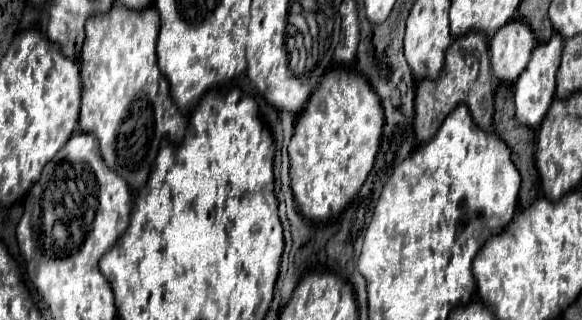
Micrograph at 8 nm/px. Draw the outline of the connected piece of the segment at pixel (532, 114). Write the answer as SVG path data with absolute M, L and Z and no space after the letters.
M554 34L550 42L540 44L534 48L534 54L530 58L530 66L522 72L522 78L514 84L514 100L516 100L516 120L524 126L530 128L540 128L550 104L556 98L556 72L560 68L560 58L562 58L562 46L564 38Z

